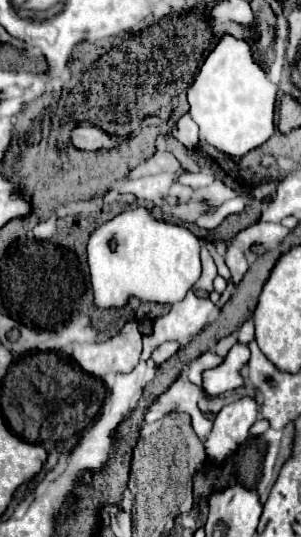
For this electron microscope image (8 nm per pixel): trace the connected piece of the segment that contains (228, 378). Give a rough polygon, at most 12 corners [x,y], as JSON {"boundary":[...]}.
{"boundary":[[237,343],[201,373],[207,397],[245,387],[249,347]]}

